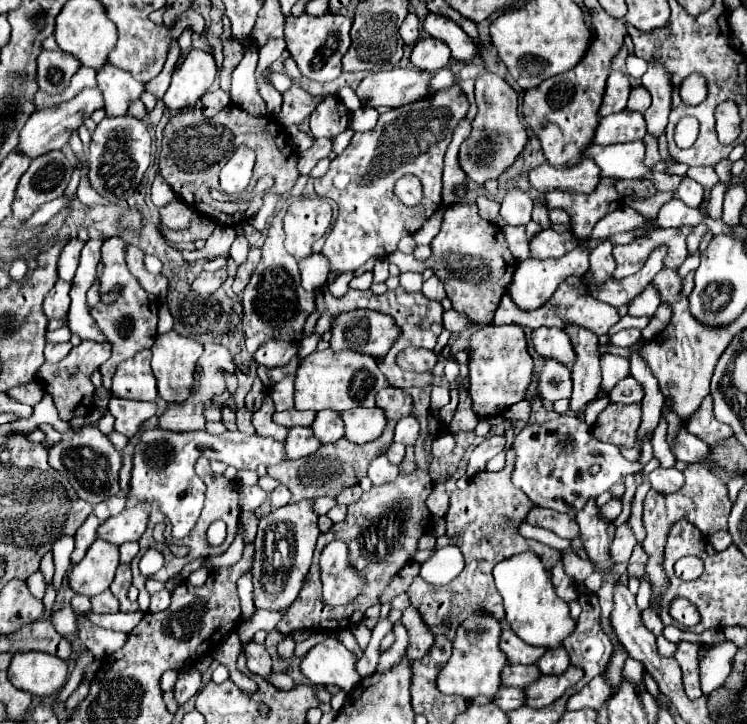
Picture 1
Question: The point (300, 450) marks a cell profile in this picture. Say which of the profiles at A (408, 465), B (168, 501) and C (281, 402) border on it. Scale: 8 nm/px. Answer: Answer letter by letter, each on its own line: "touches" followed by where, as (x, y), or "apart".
A: apart
B: touches (284, 449)
C: apart

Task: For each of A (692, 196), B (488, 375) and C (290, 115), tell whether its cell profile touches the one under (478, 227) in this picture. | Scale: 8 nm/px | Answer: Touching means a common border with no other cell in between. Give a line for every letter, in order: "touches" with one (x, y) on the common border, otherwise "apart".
A: apart
B: touches (484, 323)
C: apart

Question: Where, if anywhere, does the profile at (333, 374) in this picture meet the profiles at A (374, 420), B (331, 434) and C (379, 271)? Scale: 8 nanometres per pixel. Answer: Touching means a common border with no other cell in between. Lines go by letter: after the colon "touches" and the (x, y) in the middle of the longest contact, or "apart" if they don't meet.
A: touches (358, 406)
B: touches (328, 409)
C: apart

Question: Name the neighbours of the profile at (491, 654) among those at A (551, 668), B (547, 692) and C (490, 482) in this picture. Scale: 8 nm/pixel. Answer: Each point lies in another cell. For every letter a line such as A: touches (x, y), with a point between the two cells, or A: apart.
A: apart
B: apart
C: touches (471, 614)

